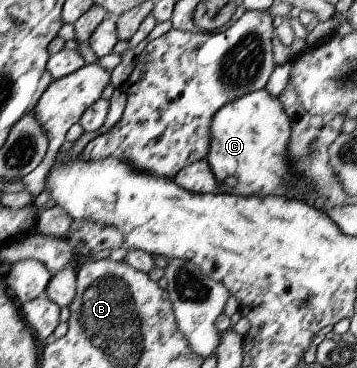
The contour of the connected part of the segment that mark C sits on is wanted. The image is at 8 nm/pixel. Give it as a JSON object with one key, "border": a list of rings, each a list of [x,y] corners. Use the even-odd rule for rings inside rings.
{"border":[[[265,88],[259,91],[253,91],[253,93],[244,95],[242,98],[238,100],[232,101],[231,103],[226,103],[217,113],[214,115],[212,126],[210,129],[211,141],[210,141],[210,150],[208,156],[206,157],[209,165],[211,166],[214,178],[217,180],[217,183],[220,187],[221,194],[233,194],[233,195],[243,195],[245,197],[249,196],[281,196],[284,198],[288,198],[289,200],[298,199],[301,200],[303,197],[312,193],[312,185],[303,179],[303,175],[301,173],[301,178],[296,176],[292,172],[292,165],[288,156],[288,145],[290,144],[290,137],[292,134],[292,123],[289,121],[288,115],[285,113],[281,102],[277,96],[272,96],[265,90]],[[235,176],[238,179],[237,186],[235,188],[227,187],[223,181],[225,181],[226,177]]]}

